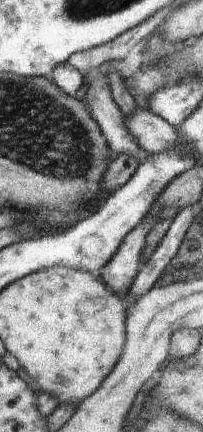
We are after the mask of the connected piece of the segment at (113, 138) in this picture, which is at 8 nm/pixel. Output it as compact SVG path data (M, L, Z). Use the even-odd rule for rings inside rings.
M94 68L86 73L84 84L87 87L84 102L87 104L93 119L99 124L102 134L107 140L107 147L113 156L124 154L135 157L139 163L147 161L149 153L135 143L127 130L126 121L119 107L113 101L110 85L100 68Z

